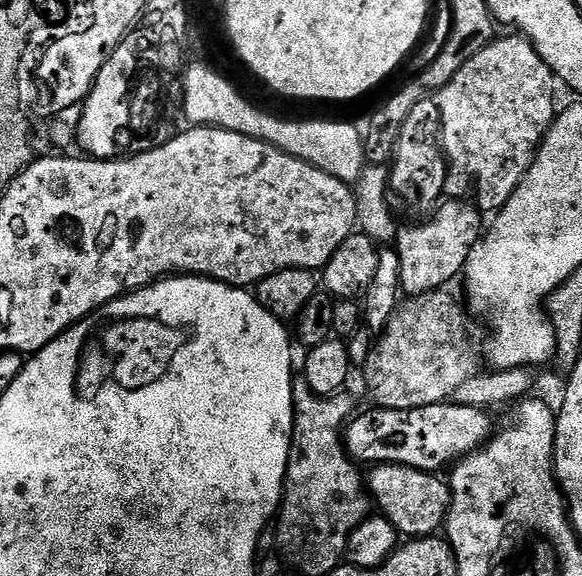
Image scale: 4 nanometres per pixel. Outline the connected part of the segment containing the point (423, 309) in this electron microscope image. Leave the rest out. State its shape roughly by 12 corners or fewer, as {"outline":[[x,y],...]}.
{"outline":[[447,290],[402,299],[365,362],[374,405],[454,399],[480,373]]}

